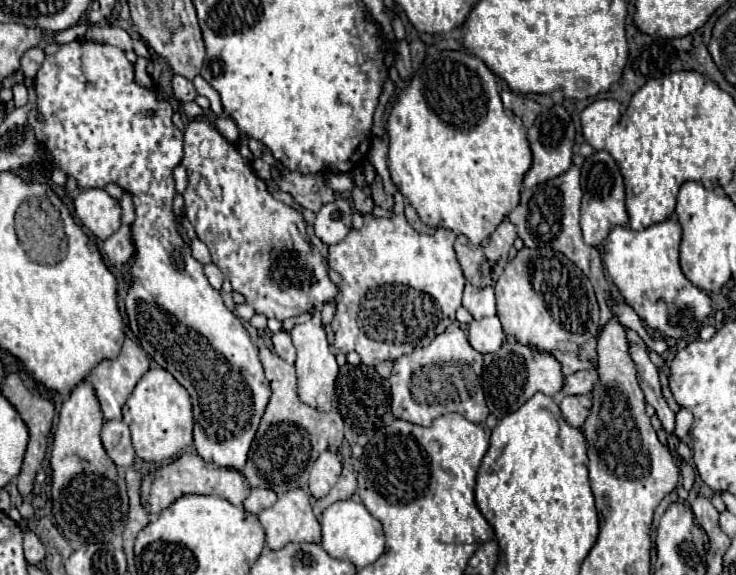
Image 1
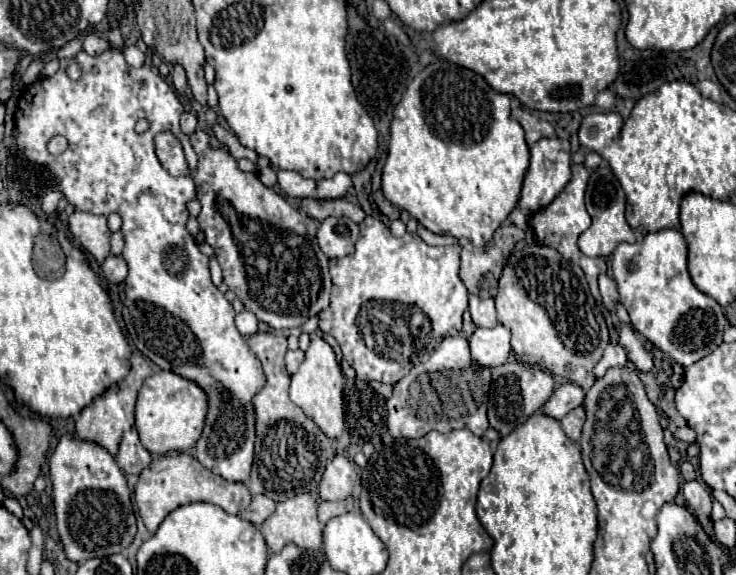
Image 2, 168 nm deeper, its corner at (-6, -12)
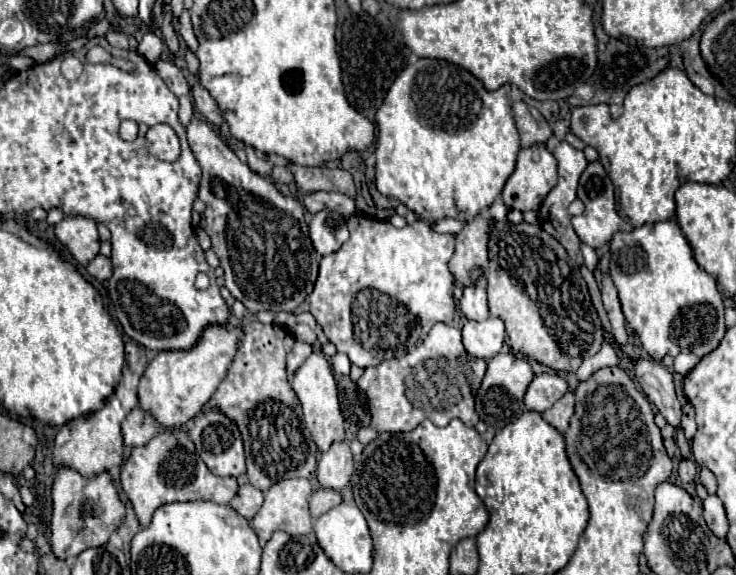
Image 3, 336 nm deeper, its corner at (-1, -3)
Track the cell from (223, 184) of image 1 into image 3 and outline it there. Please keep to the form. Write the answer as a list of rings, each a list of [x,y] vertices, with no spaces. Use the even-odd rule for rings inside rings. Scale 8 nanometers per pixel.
[[[192,119],[186,129],[190,149],[202,167],[198,199],[206,203],[206,209],[202,213],[204,231],[210,235],[212,251],[218,255],[220,267],[224,269],[226,289],[234,295],[234,299],[242,301],[250,313],[294,311],[312,293],[314,283],[318,279],[318,263],[320,263],[320,257],[310,241],[308,225],[304,219],[304,205],[294,197],[282,195],[270,179],[252,173],[248,165],[242,163],[234,155],[234,151],[220,139],[220,135],[208,127],[208,123]]]

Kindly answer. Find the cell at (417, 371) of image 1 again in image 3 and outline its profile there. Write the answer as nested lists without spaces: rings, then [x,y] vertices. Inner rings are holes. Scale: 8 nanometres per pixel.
[[[436,323],[428,337],[410,353],[400,359],[388,359],[378,367],[366,367],[358,379],[358,387],[368,395],[372,429],[378,433],[412,431],[424,419],[444,427],[452,419],[460,419],[468,427],[478,423],[474,409],[474,389],[482,383],[486,373],[486,361],[466,353],[460,337],[460,329]]]

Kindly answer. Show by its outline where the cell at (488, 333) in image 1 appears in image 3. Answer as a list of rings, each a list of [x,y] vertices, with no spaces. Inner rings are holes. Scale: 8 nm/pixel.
[[[488,317],[486,321],[466,321],[462,327],[462,341],[470,355],[490,361],[502,349],[504,323],[498,317]]]

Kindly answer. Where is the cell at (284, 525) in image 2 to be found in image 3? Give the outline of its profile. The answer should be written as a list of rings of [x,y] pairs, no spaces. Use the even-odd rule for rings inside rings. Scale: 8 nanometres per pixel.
[[[284,479],[268,489],[266,499],[258,515],[252,519],[252,527],[260,543],[270,541],[274,531],[286,531],[290,535],[308,535],[312,531],[312,517],[308,511],[308,497],[312,495],[312,483],[308,479]]]

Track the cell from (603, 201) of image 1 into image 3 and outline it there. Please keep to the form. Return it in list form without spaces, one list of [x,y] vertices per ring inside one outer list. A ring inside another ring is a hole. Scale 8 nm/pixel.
[[[600,161],[588,163],[586,171],[582,173],[580,185],[578,185],[578,199],[584,201],[586,209],[584,209],[582,215],[572,217],[572,225],[574,225],[574,231],[576,231],[576,235],[580,237],[582,243],[598,249],[598,247],[604,247],[604,245],[612,239],[612,235],[614,235],[616,231],[630,231],[630,229],[632,229],[632,225],[626,223],[626,221],[618,215],[618,211],[616,211],[614,185],[612,185],[612,181],[610,181],[610,177],[608,177],[608,173],[604,171],[604,167],[602,167]]]

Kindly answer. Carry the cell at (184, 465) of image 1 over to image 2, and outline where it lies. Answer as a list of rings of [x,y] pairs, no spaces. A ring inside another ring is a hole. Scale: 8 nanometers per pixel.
[[[187,452],[157,456],[151,462],[151,466],[139,474],[139,482],[135,486],[135,502],[143,518],[143,524],[153,534],[169,512],[173,512],[175,508],[183,504],[191,504],[191,502],[211,502],[211,504],[221,506],[227,514],[239,514],[241,510],[245,510],[247,504],[251,502],[249,490],[239,482],[235,484],[229,484],[229,482],[219,484],[219,482],[223,480],[213,476],[213,472],[203,468],[199,460],[195,460]]]

